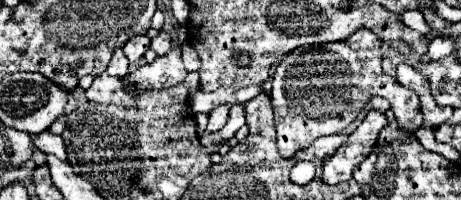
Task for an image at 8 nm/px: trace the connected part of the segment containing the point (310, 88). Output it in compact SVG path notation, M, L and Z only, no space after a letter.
M366 28L354 32L348 40L296 48L288 56L284 56L274 72L270 92L280 156L290 158L298 150L312 144L316 138L342 132L372 96L382 96L390 102L396 120L400 120L400 128L404 128L406 132L418 130L422 126L418 96L396 80L390 80L390 76L382 72L380 62L382 42L374 32Z

